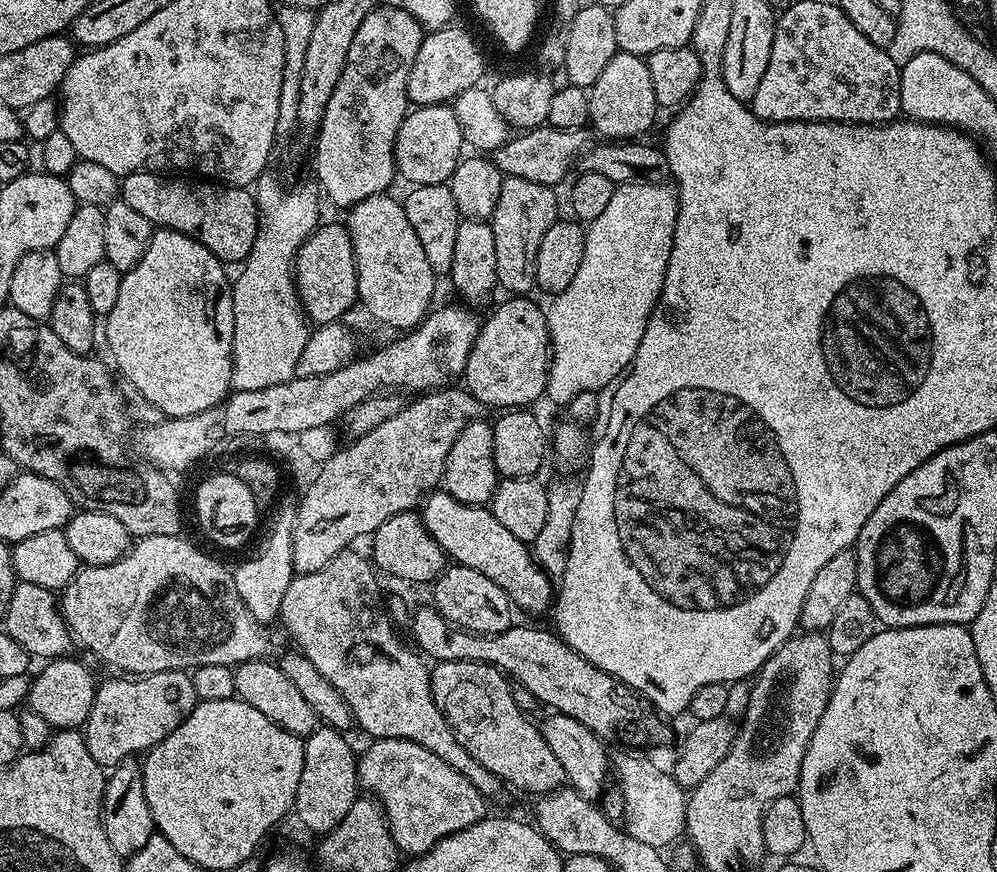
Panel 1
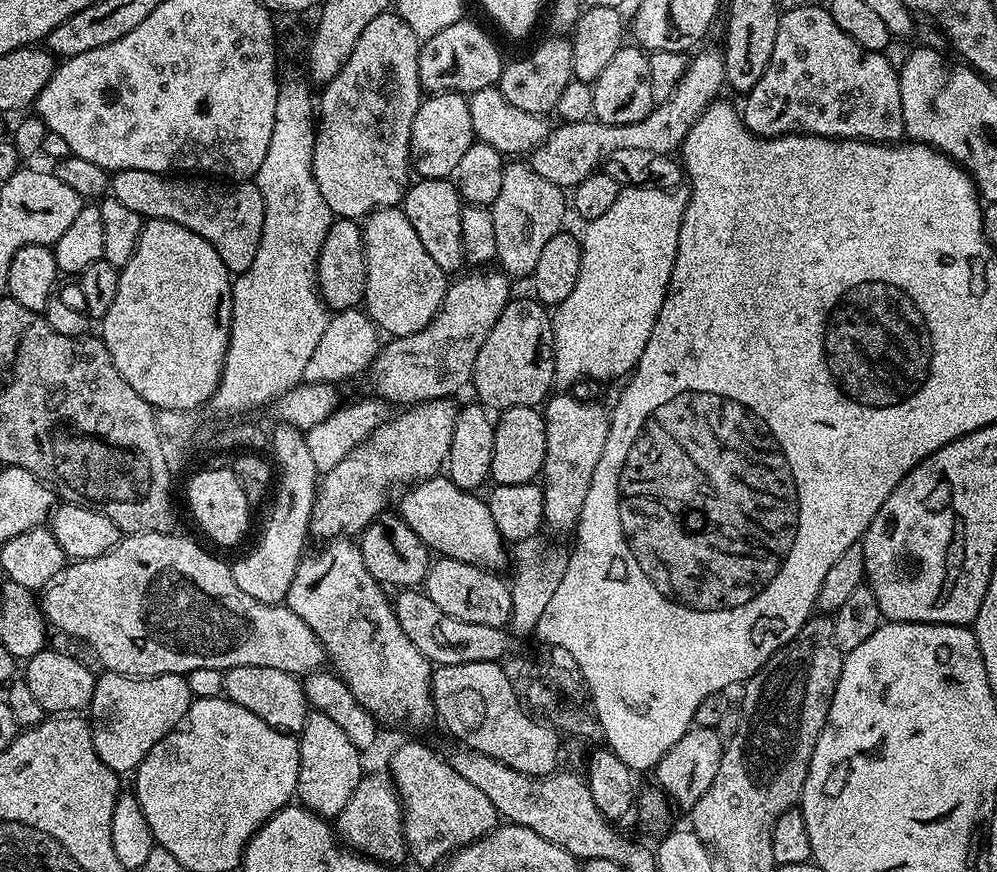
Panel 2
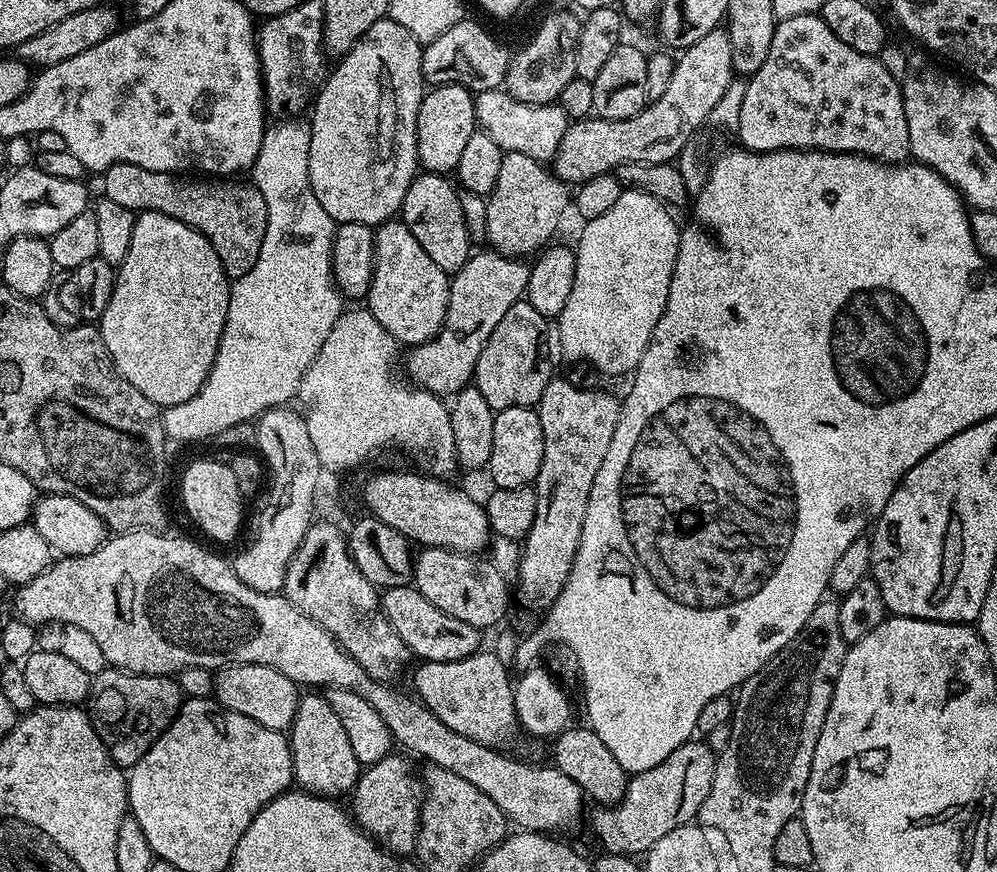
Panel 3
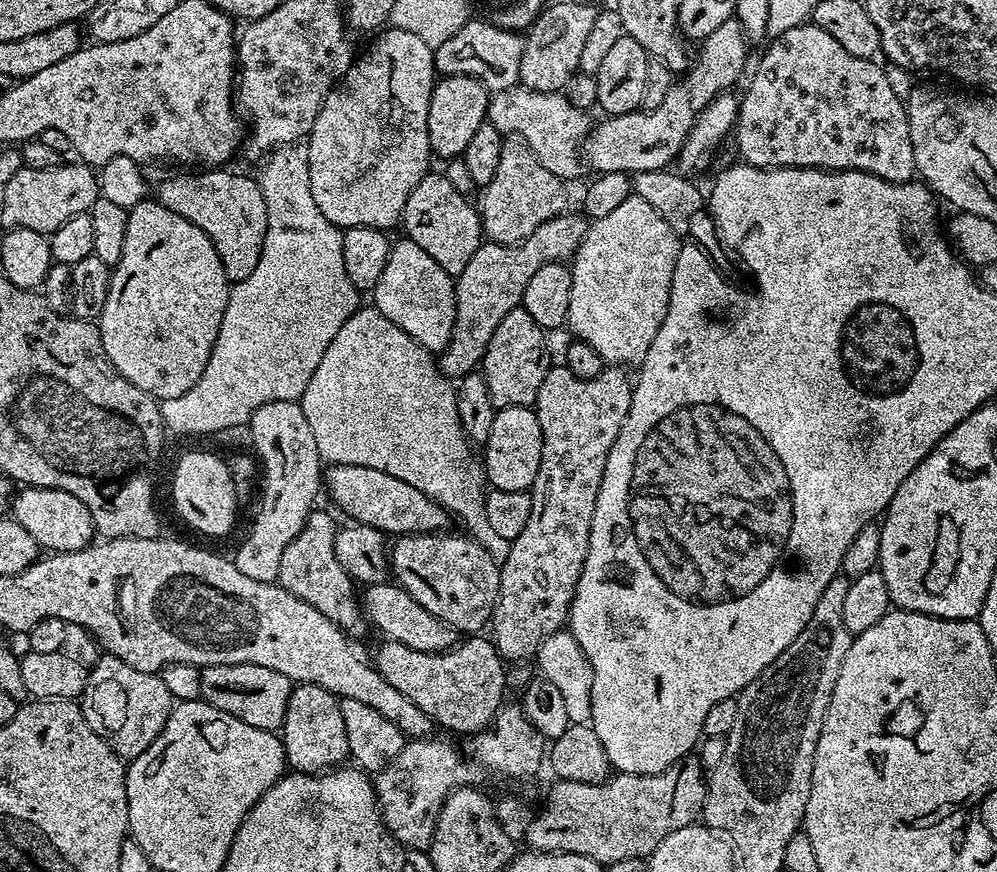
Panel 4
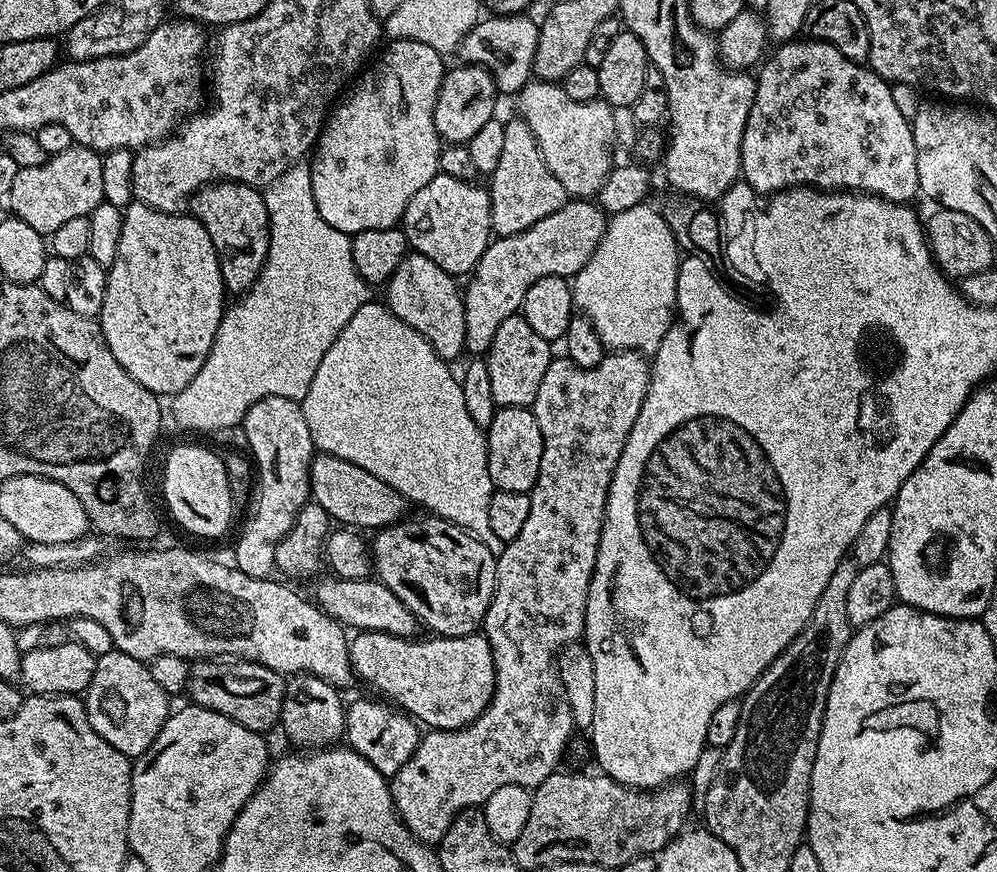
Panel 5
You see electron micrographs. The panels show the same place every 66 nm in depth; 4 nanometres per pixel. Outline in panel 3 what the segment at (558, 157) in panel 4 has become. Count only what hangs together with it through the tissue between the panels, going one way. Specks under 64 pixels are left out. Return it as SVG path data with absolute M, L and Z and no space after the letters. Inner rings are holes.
M503 87L475 93L475 98L476 123L479 131L490 134L490 138L494 138L494 142L498 142L498 146L505 153L526 154L541 162L551 161L556 155L570 123L567 114L560 109L559 103L518 102L518 98L514 98Z

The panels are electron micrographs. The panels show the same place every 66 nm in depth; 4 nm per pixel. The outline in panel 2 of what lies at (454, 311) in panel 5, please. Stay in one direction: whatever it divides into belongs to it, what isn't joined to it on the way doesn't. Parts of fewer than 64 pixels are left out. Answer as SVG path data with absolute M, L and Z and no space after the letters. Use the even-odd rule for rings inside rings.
M403 207L377 208L363 221L366 290L363 307L373 324L389 337L418 334L440 313L449 277L430 258Z

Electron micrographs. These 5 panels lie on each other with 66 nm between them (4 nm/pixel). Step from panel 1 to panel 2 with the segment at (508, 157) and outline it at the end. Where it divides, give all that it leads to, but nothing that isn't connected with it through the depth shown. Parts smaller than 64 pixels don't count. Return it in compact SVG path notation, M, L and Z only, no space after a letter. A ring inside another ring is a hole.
M708 48L705 52L697 51L688 61L686 74L682 74L682 82L674 86L674 94L666 102L656 104L642 122L630 122L630 126L610 126L598 119L582 122L560 122L549 131L543 144L532 149L530 163L534 174L546 178L546 182L554 182L561 190L571 190L581 184L610 158L610 154L618 150L648 150L650 154L667 156L675 153L684 143L686 134L694 122L704 113L708 105L717 99L720 87L725 87L723 51Z

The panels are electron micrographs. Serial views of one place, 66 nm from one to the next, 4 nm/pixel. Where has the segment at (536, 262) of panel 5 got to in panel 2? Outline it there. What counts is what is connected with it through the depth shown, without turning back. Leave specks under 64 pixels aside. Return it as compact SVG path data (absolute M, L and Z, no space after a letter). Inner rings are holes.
M500 270L468 271L472 272L465 271L449 283L440 313L426 327L418 330L418 334L389 339L377 352L370 377L372 376L372 388L376 391L373 393L379 399L389 405L425 404L428 400L455 397L455 392L471 385L478 350L482 350L486 334L494 330L498 314L502 314L513 295L513 281Z

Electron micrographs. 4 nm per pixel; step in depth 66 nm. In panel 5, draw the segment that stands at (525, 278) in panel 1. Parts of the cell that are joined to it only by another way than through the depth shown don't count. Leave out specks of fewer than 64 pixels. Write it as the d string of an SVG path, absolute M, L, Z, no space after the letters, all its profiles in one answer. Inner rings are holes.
M523 118L515 119L509 119L504 125L506 138L502 145L498 170L491 172L492 184L487 185L492 231L496 236L509 236L530 230L534 222L550 218L550 214L557 212L570 199L562 182L558 182L554 174L550 174L550 166L546 166L546 158L542 158L542 150L537 146L530 126L526 126Z

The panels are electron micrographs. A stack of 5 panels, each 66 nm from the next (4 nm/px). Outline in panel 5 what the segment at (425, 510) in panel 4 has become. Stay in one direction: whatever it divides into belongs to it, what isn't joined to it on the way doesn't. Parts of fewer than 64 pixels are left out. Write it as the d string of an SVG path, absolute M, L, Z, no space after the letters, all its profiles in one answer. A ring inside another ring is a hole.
M323 454L313 455L312 469L310 470L311 499L337 525L347 526L352 530L379 530L389 528L391 524L398 524L405 519L409 501L405 500L394 486L386 486L382 478L374 478L362 466L354 466L354 462L346 462L346 458L334 458Z

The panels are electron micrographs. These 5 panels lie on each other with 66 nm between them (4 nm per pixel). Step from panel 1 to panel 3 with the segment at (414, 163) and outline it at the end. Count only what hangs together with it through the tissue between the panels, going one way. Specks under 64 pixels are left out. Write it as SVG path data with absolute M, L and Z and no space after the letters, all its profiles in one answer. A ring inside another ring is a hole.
M437 84L429 87L418 110L418 158L424 172L451 173L462 158L466 142L478 131L476 123L476 98L461 84Z

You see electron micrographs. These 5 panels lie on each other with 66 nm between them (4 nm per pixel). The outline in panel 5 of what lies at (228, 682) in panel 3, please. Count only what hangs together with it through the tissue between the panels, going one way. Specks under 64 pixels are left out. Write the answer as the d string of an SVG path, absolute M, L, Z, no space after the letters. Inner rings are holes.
M209 658L191 665L187 695L191 703L218 714L226 714L226 718L246 726L246 730L268 734L272 727L280 724L285 683L281 673L256 664L253 660Z

